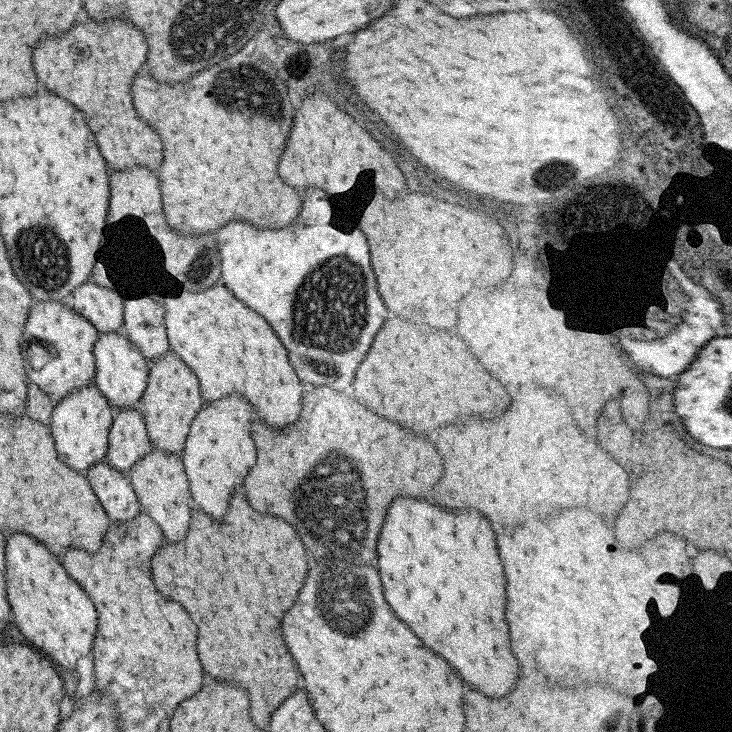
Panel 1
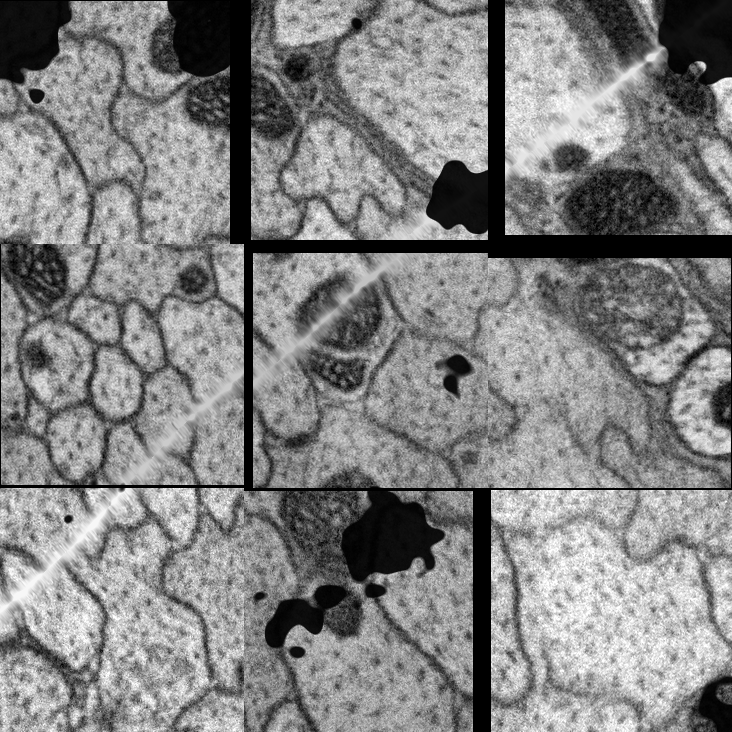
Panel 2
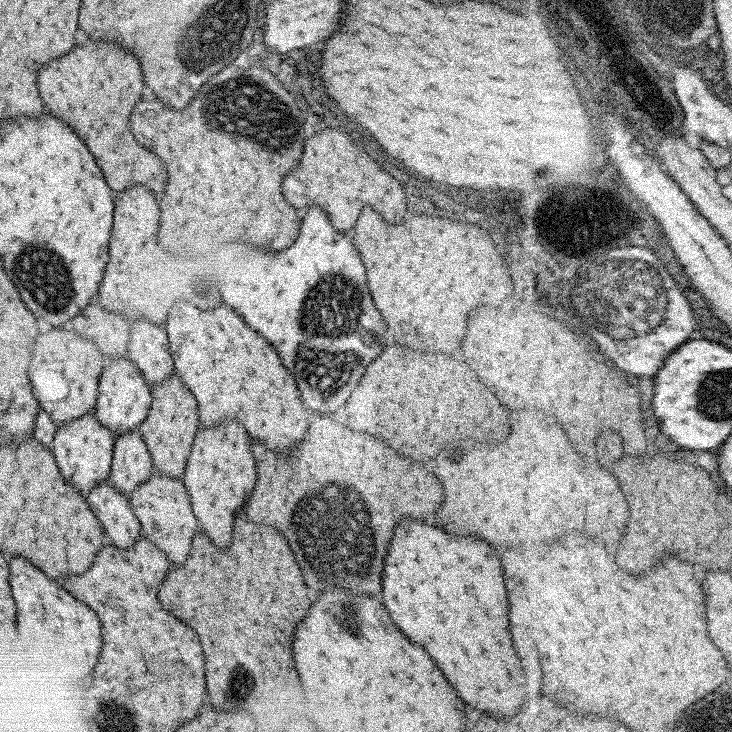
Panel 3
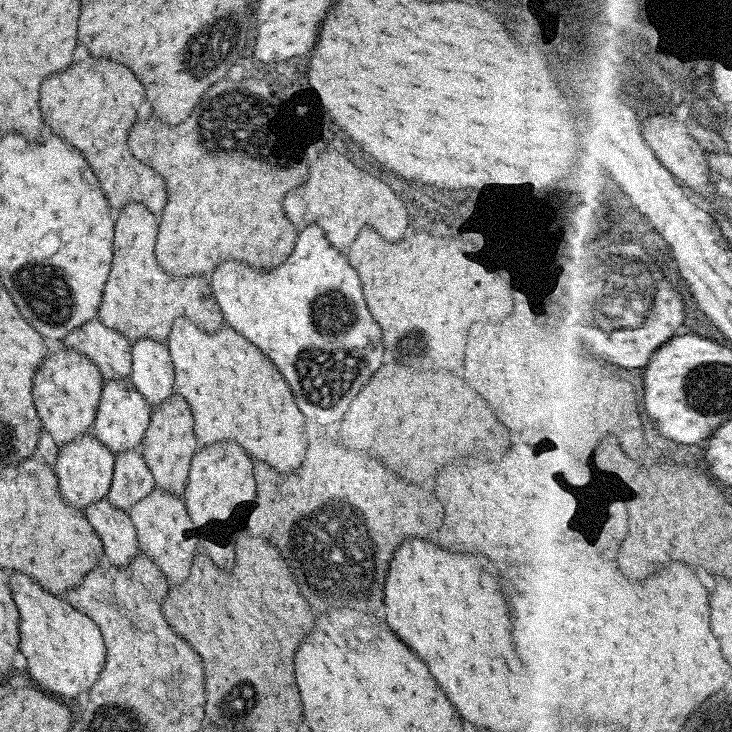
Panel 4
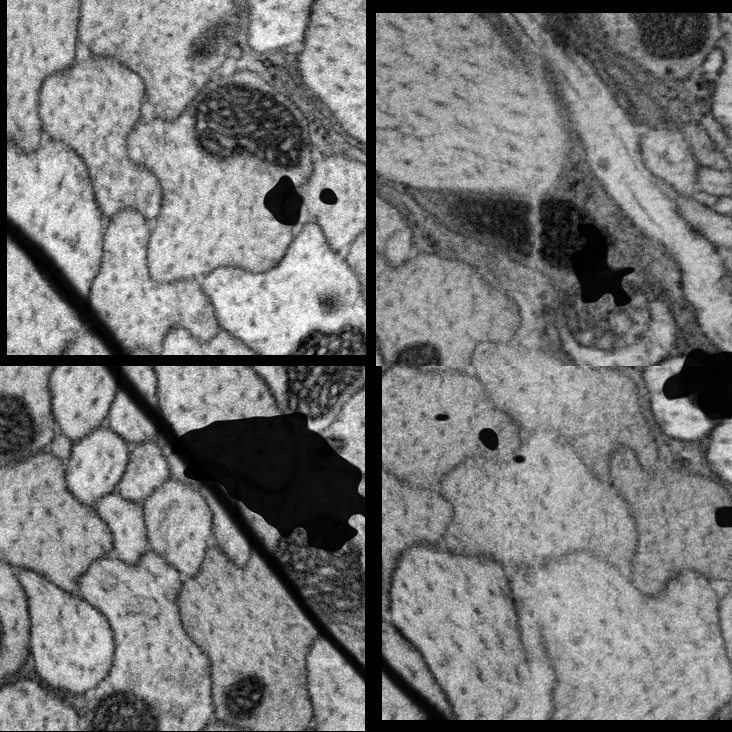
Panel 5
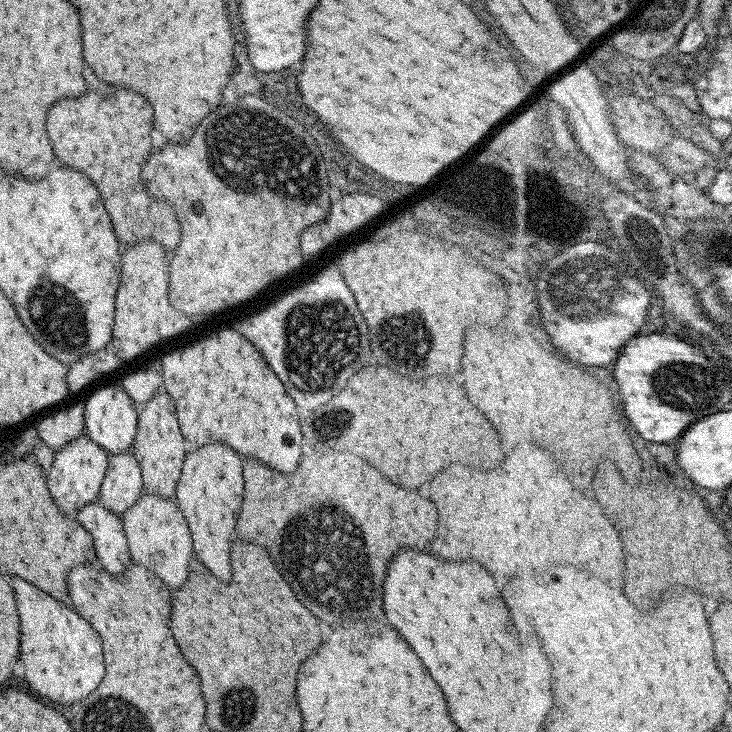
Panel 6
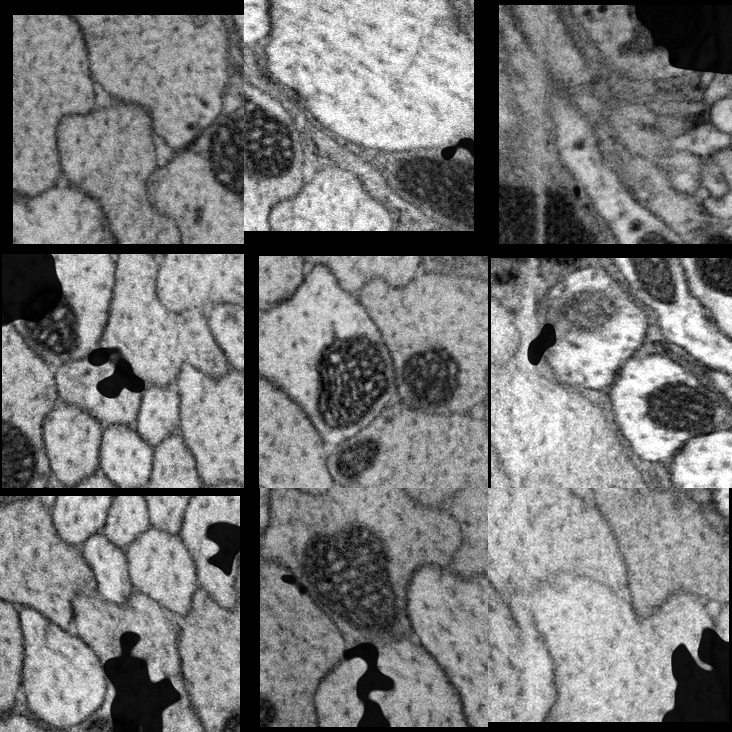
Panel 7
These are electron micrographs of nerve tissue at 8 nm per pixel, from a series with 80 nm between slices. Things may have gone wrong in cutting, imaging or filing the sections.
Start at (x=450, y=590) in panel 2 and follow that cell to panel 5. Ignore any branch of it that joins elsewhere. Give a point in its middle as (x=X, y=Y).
(x=458, y=613)

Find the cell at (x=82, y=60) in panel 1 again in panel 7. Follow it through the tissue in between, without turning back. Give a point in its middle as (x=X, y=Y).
(x=108, y=154)

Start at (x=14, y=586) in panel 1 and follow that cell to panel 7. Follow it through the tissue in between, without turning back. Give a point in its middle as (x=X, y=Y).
(x=61, y=679)

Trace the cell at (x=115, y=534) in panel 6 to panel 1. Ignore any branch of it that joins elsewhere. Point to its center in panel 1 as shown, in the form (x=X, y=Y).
(x=113, y=490)

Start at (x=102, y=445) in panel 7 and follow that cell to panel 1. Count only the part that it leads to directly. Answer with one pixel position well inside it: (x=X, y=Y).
(x=120, y=373)

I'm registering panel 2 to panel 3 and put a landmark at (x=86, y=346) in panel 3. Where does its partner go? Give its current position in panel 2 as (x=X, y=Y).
(x=81, y=347)

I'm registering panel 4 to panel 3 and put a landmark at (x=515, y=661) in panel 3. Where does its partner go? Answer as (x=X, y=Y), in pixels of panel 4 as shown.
(x=516, y=667)

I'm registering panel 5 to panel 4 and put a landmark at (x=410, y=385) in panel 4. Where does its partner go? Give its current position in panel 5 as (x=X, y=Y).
(x=419, y=374)

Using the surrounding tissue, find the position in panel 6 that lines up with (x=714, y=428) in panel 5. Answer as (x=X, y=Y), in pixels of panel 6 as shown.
(x=697, y=432)

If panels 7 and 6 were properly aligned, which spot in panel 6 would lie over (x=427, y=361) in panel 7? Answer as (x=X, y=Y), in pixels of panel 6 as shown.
(x=402, y=335)

